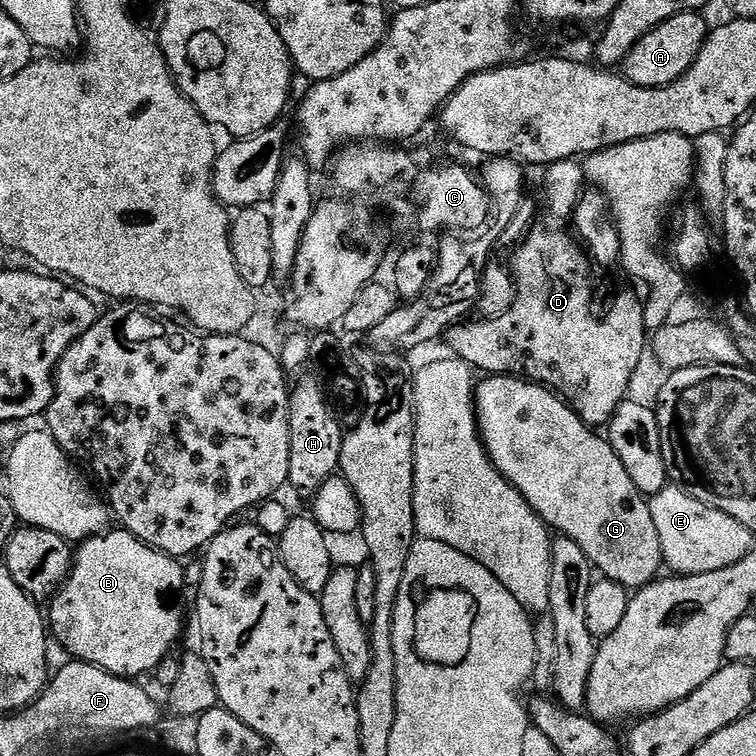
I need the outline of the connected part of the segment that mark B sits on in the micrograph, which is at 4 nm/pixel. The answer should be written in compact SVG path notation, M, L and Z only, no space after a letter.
M109 530L102 536L91 536L75 549L72 573L68 575L68 581L60 587L59 592L50 601L52 609L47 609L46 616L50 621L51 635L68 651L69 657L84 660L115 676L140 678L143 672L151 673L171 653L168 651L175 646L176 639L179 638L180 631L184 628L184 568L180 564L183 563L177 557L168 556L158 551L157 548L151 548L149 544L142 543L134 534L123 530Z

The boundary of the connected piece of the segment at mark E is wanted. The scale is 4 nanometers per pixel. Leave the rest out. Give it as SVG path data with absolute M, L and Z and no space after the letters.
M675 486L663 488L648 500L648 509L650 518L654 518L654 527L658 530L662 561L669 573L697 576L714 570L722 570L726 566L734 566L738 562L742 562L742 558L746 558L746 554L753 551L753 529L742 526L742 522L738 522L738 518L730 518L730 514L726 514L722 510L714 510L714 506L706 506L706 502L698 502L698 498L686 494L680 488Z

